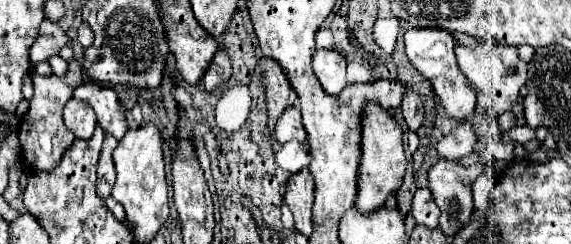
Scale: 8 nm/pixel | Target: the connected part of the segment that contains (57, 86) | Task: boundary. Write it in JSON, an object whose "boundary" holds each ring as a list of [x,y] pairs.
{"boundary":[[[72,60],[68,64],[68,72],[64,76],[56,76],[56,74],[40,76],[40,74],[32,72],[32,82],[34,82],[34,96],[30,100],[28,112],[20,120],[20,132],[18,132],[20,160],[28,172],[32,172],[32,168],[40,170],[40,172],[48,172],[60,162],[60,156],[74,142],[74,136],[68,132],[68,128],[62,122],[62,108],[72,98],[74,88],[82,82],[82,70],[80,70],[78,62]]]}

